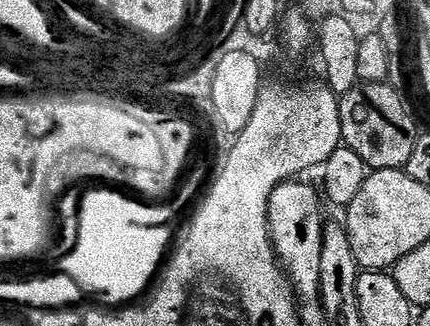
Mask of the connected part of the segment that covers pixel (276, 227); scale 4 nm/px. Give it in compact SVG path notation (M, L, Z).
M294 178L278 184L269 199L269 231L277 260L285 269L296 295L316 297L319 292L319 254L321 253L322 197L309 184Z

